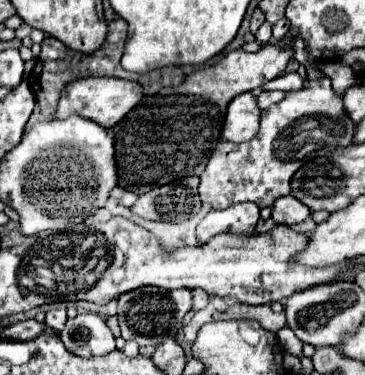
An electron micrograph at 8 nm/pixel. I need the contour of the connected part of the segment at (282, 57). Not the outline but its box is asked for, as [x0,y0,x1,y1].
[111,45,291,195]

